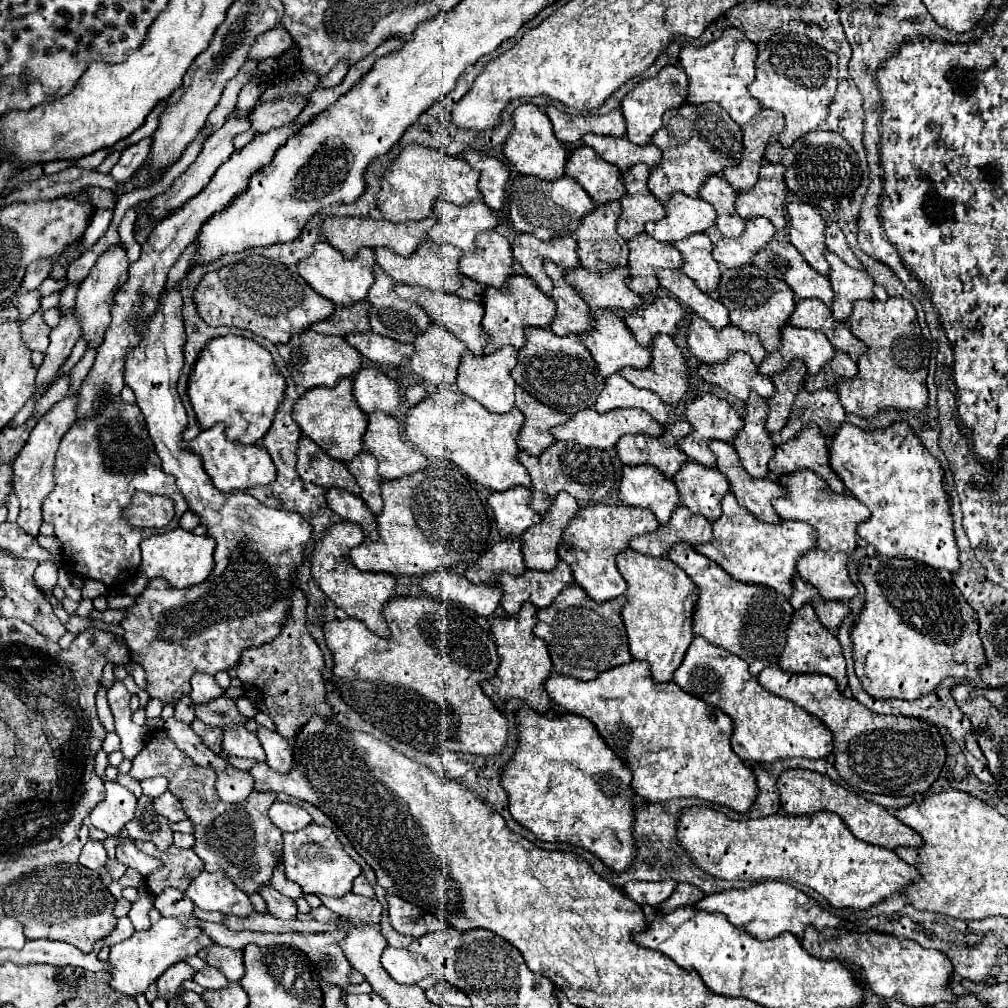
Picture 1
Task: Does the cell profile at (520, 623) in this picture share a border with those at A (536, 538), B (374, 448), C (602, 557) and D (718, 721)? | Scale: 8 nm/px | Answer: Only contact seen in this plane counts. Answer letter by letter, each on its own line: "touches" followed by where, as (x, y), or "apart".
A: apart
B: apart
C: apart
D: touches (545, 688)

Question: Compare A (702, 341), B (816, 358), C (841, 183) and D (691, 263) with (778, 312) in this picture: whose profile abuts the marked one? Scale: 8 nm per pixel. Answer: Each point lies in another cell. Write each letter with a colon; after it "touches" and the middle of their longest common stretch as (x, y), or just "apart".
A: touches (750, 332)
B: touches (779, 337)
C: apart
D: touches (719, 280)

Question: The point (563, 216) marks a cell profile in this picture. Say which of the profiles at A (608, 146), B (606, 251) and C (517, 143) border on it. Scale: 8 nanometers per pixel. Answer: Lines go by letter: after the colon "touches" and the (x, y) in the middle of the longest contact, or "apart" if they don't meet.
A: apart
B: touches (582, 217)
C: touches (541, 179)

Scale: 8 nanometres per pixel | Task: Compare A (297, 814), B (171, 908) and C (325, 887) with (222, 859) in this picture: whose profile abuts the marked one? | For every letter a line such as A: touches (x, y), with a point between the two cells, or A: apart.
A: touches (271, 820)
B: apart
C: touches (282, 846)

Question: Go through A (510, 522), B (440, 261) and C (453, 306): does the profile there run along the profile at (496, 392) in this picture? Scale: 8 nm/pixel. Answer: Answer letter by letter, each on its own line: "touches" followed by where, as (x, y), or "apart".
A: apart
B: apart
C: touches (474, 353)

